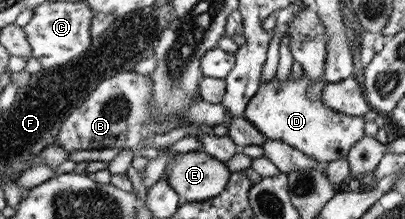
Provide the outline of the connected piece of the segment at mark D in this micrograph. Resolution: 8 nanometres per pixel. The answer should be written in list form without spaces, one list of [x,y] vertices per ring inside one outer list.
[[[303,72],[303,74],[299,75],[299,78],[292,77],[289,74],[283,81],[279,81],[274,76],[270,81],[261,82],[257,91],[246,103],[242,116],[249,120],[249,123],[254,125],[264,138],[280,141],[300,151],[308,158],[320,161],[325,165],[334,159],[348,158],[350,147],[365,136],[363,134],[363,123],[365,121],[363,121],[363,116],[353,117],[342,114],[321,103],[320,92],[322,91],[322,86],[326,84],[322,76],[318,80],[310,80],[310,77],[307,77]]]

